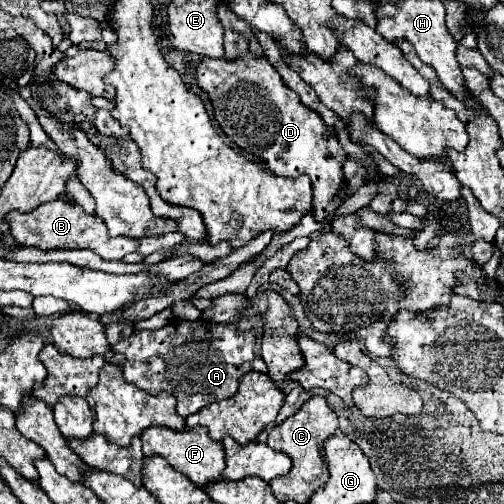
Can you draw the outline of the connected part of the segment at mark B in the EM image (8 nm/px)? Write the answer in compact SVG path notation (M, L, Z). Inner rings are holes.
M50 200L48 204L40 204L40 208L34 208L32 212L12 212L8 216L10 234L20 242L22 246L34 246L40 250L52 250L52 248L90 248L104 260L122 260L128 252L134 252L138 248L138 240L134 238L110 238L104 220L98 216L86 214L80 206L62 202L62 200Z

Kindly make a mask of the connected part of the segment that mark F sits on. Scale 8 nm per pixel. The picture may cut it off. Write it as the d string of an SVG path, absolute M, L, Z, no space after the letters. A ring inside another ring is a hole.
M154 426L142 432L142 444L144 444L144 456L162 456L172 468L188 476L196 486L204 488L210 482L218 482L220 474L224 470L224 448L222 442L214 442L208 436L208 430L204 426L186 428L182 432L168 430L162 426Z

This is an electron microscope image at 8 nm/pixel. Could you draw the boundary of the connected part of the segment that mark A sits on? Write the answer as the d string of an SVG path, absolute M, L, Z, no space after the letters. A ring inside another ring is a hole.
M182 320L170 322L154 332L136 332L114 344L112 350L126 356L126 364L122 366L126 382L154 396L160 392L176 392L176 410L186 418L204 408L204 404L208 406L228 398L238 390L240 378L252 370L254 342L256 336L252 332L238 334L230 324Z

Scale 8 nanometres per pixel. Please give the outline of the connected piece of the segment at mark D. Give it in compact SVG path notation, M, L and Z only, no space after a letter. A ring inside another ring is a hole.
M250 52L238 60L204 58L198 64L196 80L210 96L220 128L236 146L266 160L270 172L276 176L310 176L316 220L324 220L340 206L332 196L342 188L342 162L346 160L346 152L338 144L334 128L326 126L314 110L300 102L298 94L284 84L266 58L256 58Z

